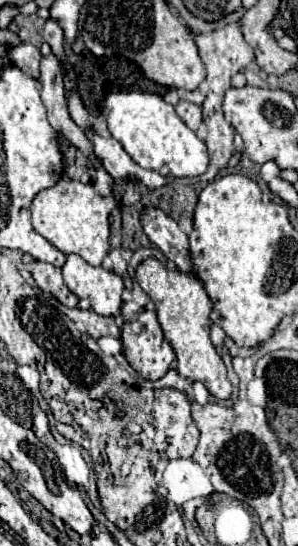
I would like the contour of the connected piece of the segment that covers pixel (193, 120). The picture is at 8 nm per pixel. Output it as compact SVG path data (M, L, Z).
M180 99L180 103L176 105L176 113L180 115L180 119L192 129L192 131L198 131L200 123L202 123L202 109L186 99Z

